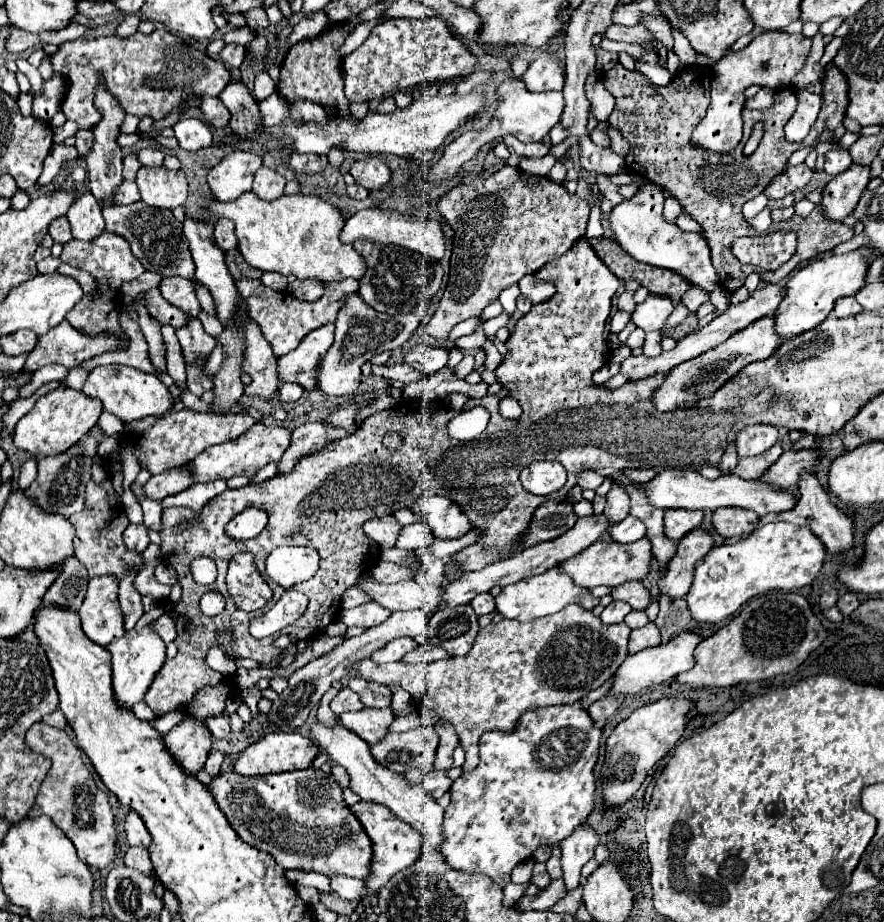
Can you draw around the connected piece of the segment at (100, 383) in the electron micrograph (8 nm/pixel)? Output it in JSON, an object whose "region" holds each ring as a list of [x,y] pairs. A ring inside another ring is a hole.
{"region":[[[108,364],[94,368],[88,374],[82,392],[90,398],[98,398],[104,404],[104,410],[118,416],[122,422],[140,420],[150,414],[160,416],[172,408],[172,394],[156,374],[146,374],[138,368],[122,366],[122,364]]]}

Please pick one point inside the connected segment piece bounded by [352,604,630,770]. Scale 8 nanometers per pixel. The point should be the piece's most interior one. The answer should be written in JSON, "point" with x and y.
{"point":[513,667]}

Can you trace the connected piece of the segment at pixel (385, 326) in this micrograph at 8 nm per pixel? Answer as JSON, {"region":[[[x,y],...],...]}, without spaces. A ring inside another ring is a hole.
{"region":[[[358,292],[346,294],[346,302],[336,316],[336,340],[330,346],[330,350],[326,352],[326,356],[322,358],[322,366],[320,366],[320,374],[318,374],[318,388],[322,392],[326,392],[328,396],[354,394],[360,384],[362,366],[366,362],[370,362],[370,358],[374,358],[376,354],[400,348],[414,334],[414,330],[418,328],[418,324],[422,322],[422,318],[426,314],[426,310],[428,310],[428,300],[422,302],[422,306],[418,306],[418,310],[414,310],[414,314],[408,314],[408,320],[396,320],[388,314],[380,314],[374,308],[366,306],[366,302],[362,300],[362,296]]]}

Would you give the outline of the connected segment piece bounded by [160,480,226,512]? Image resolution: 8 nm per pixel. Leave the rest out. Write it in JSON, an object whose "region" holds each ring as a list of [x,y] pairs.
{"region":[[[214,480],[214,482],[206,482],[206,484],[192,484],[184,492],[164,498],[160,504],[162,504],[162,508],[188,506],[188,508],[198,512],[208,500],[212,500],[214,496],[218,496],[224,490],[226,490],[226,480]]]}

